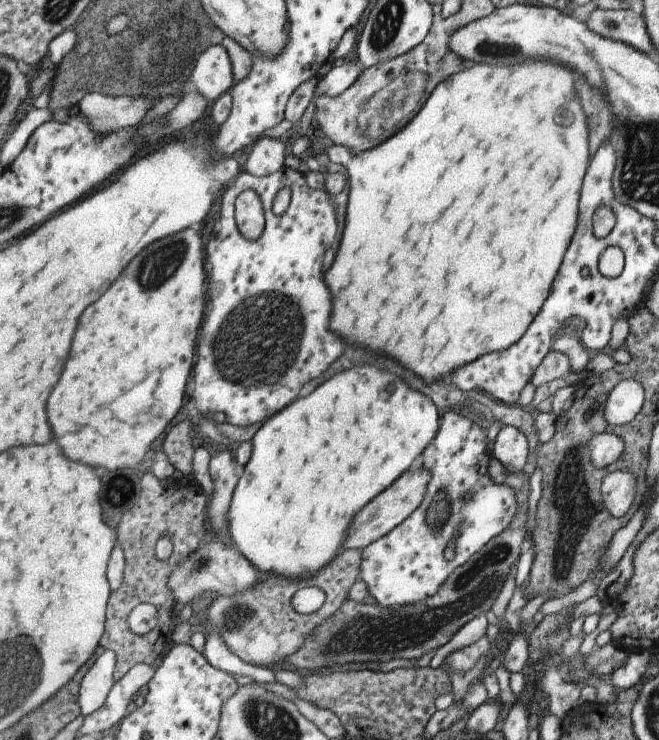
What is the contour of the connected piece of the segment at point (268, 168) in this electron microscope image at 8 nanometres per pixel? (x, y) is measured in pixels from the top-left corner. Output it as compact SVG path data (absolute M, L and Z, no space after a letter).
M261 136L252 145L244 170L256 177L266 177L285 168L288 147L279 139Z

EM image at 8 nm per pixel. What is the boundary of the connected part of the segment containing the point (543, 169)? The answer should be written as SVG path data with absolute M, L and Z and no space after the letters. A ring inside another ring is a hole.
M549 59L528 60L520 65L466 65L464 70L440 82L417 116L384 143L358 155L352 155L348 148L341 145L327 149L330 161L345 168L350 190L346 228L338 258L323 276L330 292L334 294L330 328L338 336L346 338L348 342L386 352L406 368L414 370L414 374L422 376L426 382L439 382L438 376L450 375L455 369L475 362L486 354L507 350L520 341L550 295L577 228L580 188L590 160L588 124L576 92L577 80L580 80L580 76L573 69Z

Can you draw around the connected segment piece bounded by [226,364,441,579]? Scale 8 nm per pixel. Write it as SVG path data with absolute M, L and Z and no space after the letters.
M354 366L348 368L330 380L322 382L312 394L294 400L290 406L268 417L264 425L256 432L251 440L252 451L249 462L242 468L241 475L226 512L227 532L235 548L261 573L275 573L280 577L308 577L318 573L327 566L338 553L342 552L345 533L353 517L372 501L378 494L389 488L402 474L405 474L412 462L424 453L430 442L436 437L440 427L440 414L436 404L422 392L416 392L406 386L404 380L396 378L396 374L388 370L380 370L378 366Z

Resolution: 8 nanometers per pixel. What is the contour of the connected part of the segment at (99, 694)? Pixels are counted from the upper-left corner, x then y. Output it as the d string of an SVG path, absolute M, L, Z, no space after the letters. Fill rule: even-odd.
M106 650L98 656L94 665L84 676L79 687L79 706L86 717L104 705L108 694L116 682L116 656L112 650Z

